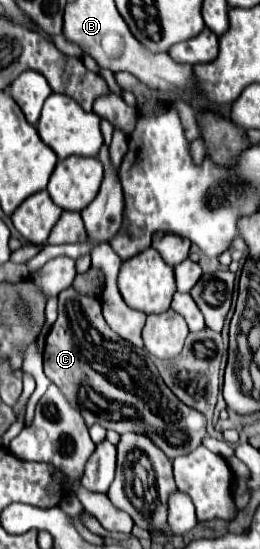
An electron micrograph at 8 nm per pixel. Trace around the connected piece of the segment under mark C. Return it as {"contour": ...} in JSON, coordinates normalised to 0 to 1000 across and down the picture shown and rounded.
{"contour":[[[277,523],[238,530],[223,537],[223,581],[200,592],[185,614],[177,614],[177,636],[169,636],[169,679],[200,698],[223,701],[223,709],[254,719],[262,734],[292,741],[323,767],[346,774],[385,770],[408,781],[438,781],[454,789],[515,785],[569,792],[654,836],[677,836],[692,829],[731,825],[746,814],[762,814],[792,792],[792,760],[762,752],[754,745],[731,745],[685,723],[638,705],[623,694],[600,665],[585,661],[562,636],[531,636],[454,614],[400,585],[385,548],[369,541],[331,541],[292,534]]]}

